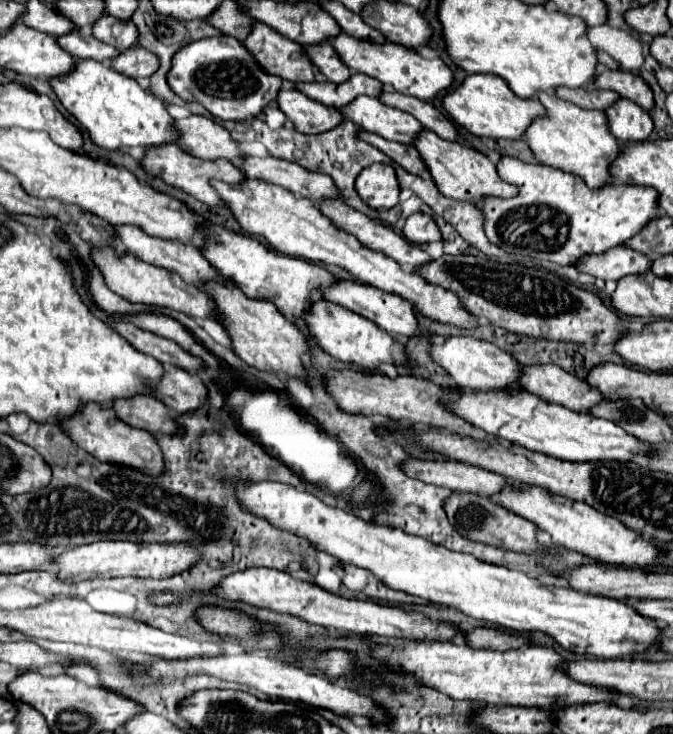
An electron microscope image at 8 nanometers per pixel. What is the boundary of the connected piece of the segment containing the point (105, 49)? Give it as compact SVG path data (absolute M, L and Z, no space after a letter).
M73 30L73 34L65 34L65 38L57 38L57 44L71 56L83 58L83 60L91 58L97 62L109 62L111 58L115 58L119 54L113 46L109 46L93 36L83 36L83 34L79 34L79 30Z

